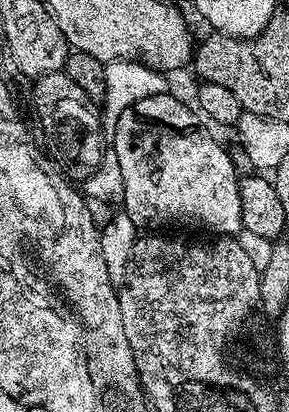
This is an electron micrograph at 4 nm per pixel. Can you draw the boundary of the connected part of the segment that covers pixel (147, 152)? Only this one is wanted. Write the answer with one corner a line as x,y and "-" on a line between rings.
164,93
145,97
121,113
113,129
113,157
117,165
121,165
125,185
122,210
139,229
167,229
170,223
196,223
199,227
215,231
211,233
219,237
238,236
243,231
240,176
235,175
235,163
230,153
209,132
199,128
200,116
192,111
181,100
174,99
171,93

